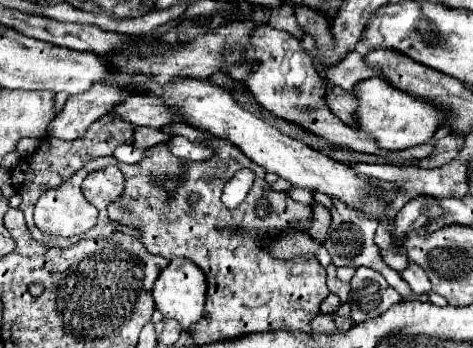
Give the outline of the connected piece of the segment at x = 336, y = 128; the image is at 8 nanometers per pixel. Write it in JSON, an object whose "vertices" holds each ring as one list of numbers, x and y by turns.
{"vertices":[[271,25,257,27,255,35,251,37,251,43,245,49,245,61,257,63,257,71,253,75,249,75,245,79,245,83,247,83,249,91,253,93,253,97,257,99,259,105,263,105,267,111,271,111,271,113,275,113,287,121,293,121,293,123,307,127,315,135,327,139,331,145,347,147,347,149,361,151,361,153,375,153,381,157,389,157,389,161,393,161,393,163,405,161,405,159,425,159,425,157,433,155,433,143,431,141,417,145,413,149,405,149,405,151,385,151,385,149,379,149,375,145,373,137,345,127,345,123,333,115,329,107,323,103,325,87,321,83,321,75,315,71,313,61,305,53,301,41,297,37,293,37,291,33,273,29]]}

